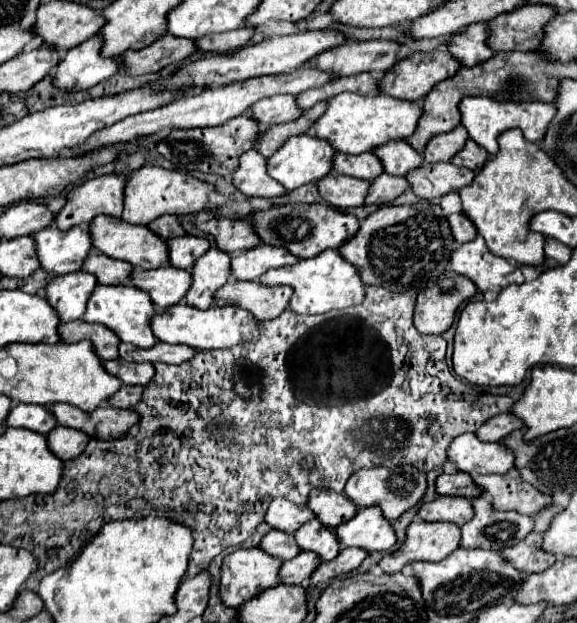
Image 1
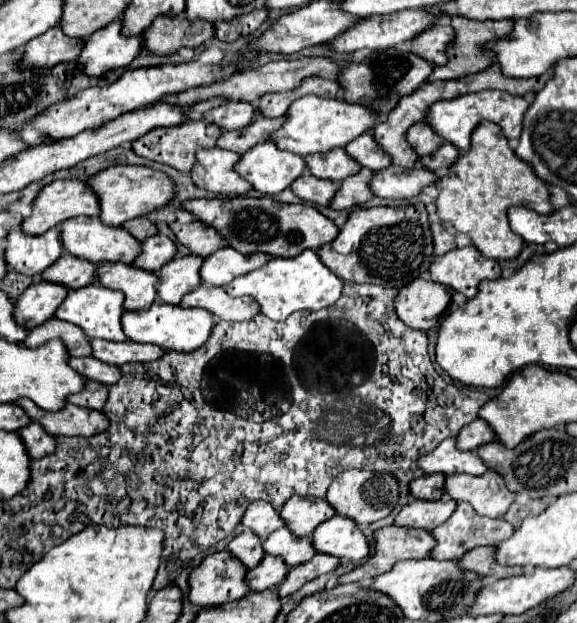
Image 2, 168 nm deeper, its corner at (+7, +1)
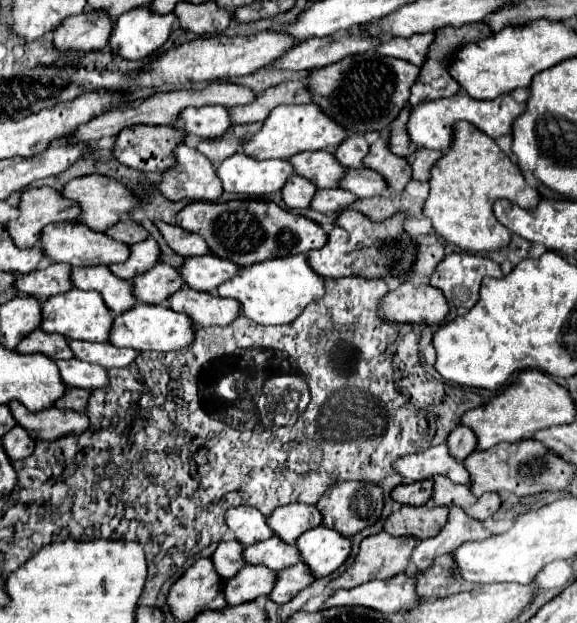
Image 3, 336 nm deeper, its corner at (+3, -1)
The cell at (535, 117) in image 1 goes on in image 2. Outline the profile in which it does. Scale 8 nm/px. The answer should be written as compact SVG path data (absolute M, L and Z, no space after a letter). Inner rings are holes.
M483 90L483 92L463 94L453 100L439 100L431 104L425 114L425 124L431 126L437 136L441 136L445 142L451 142L463 154L471 146L471 132L481 120L489 120L501 126L501 132L505 134L505 138L519 138L527 108L529 108L529 102L523 96L513 96L501 90Z

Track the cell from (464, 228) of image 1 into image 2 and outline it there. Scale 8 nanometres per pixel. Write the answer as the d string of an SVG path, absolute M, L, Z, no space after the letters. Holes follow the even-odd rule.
M441 222L431 224L431 232L433 232L433 244L435 244L435 254L437 256L455 248L455 236L449 230L445 230Z

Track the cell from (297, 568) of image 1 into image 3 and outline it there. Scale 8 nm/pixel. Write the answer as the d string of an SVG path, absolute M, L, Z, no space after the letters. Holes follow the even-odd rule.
M245 566L235 578L225 582L225 598L229 606L237 606L249 600L255 600L263 594L271 594L277 582L277 572L269 570L267 566Z

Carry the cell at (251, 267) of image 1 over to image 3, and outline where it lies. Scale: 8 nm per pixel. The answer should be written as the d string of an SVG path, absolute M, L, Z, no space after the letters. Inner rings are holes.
M215 254L187 258L179 268L183 280L189 288L199 292L215 292L219 284L241 272L241 266L233 264L229 258L219 258Z

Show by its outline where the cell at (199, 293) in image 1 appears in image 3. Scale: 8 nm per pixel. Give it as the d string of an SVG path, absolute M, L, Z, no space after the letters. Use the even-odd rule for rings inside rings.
M159 262L155 268L147 270L147 274L133 278L133 282L135 296L139 298L139 302L145 304L165 304L171 298L171 294L185 286L179 270L165 262Z

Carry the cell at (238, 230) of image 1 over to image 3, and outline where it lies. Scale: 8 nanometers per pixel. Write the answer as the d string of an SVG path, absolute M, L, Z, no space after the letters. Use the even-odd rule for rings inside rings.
M155 222L159 232L165 236L167 244L181 256L203 256L203 254L211 254L207 242L199 236L199 234L193 234L193 232L187 232L179 226L173 226L173 224L167 224L167 222Z

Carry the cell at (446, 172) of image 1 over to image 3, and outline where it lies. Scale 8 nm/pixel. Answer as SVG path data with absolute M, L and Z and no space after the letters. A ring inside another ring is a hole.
M347 170L347 178L343 178L343 186L345 190L353 192L359 198L371 198L371 196L383 196L389 192L387 180L375 172L375 170Z

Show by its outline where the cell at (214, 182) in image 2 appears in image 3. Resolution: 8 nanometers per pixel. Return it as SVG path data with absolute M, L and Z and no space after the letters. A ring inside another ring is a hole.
M187 144L175 148L177 166L163 172L161 192L169 200L217 200L225 190L211 160Z

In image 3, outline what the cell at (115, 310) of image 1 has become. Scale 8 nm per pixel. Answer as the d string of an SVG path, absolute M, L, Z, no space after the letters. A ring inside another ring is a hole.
M71 288L67 294L57 294L51 296L43 302L43 320L41 320L41 330L45 332L57 332L67 338L75 340L87 340L87 342L107 342L113 326L113 316L107 304L103 302L101 294L91 290L77 290Z

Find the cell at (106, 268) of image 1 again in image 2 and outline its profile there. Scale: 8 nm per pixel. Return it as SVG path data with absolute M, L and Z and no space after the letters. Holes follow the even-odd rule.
M63 254L55 264L51 264L51 268L47 268L47 272L43 272L41 278L53 284L61 284L67 290L73 290L95 282L95 268L97 266L87 260Z

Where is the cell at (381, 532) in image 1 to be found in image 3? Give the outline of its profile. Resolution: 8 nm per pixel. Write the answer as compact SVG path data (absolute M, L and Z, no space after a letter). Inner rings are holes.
M323 524L307 530L295 546L301 550L303 562L311 568L315 578L329 576L343 566L351 554L351 538Z

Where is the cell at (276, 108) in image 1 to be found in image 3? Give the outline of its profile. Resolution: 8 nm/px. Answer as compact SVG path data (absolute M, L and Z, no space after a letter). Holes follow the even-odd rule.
M203 106L187 108L181 112L177 128L185 128L187 134L199 138L219 138L233 126L229 108L225 106Z

